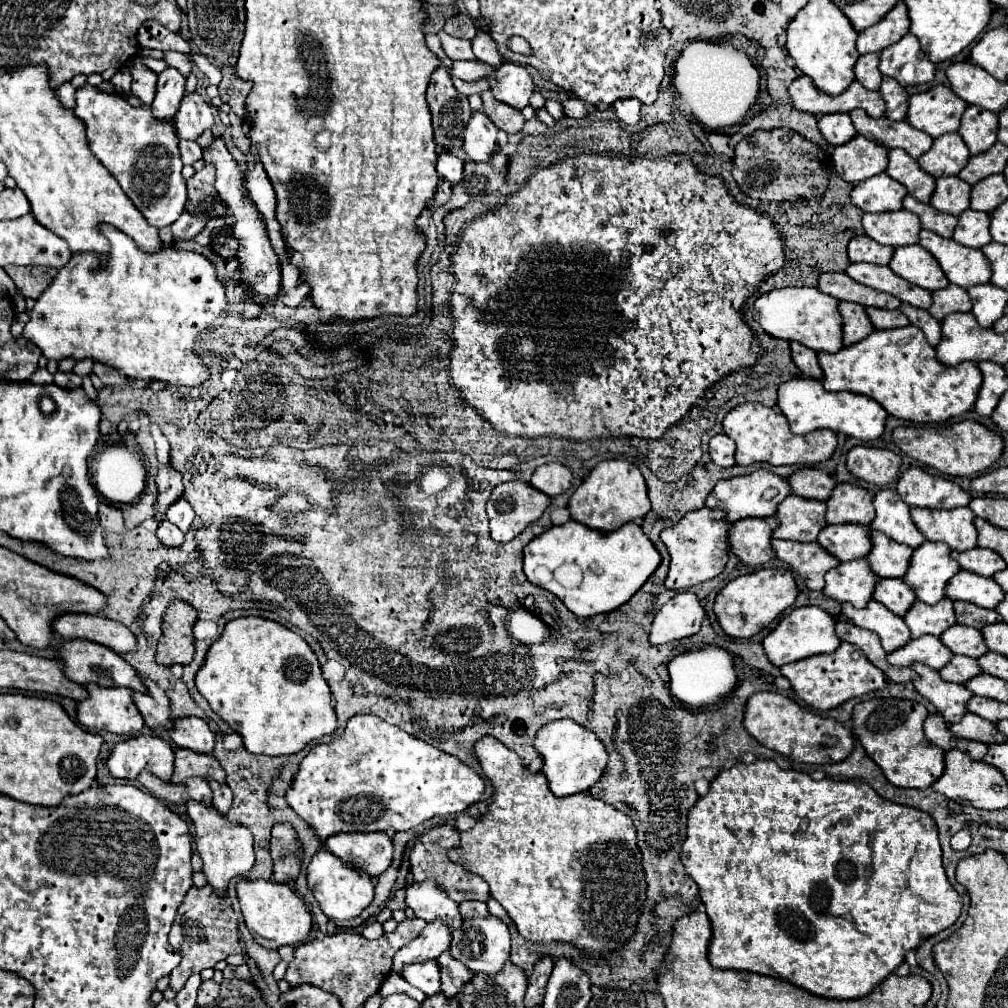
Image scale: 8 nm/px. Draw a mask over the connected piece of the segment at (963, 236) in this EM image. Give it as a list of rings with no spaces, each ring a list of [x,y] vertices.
[[[966,210],[958,216],[954,240],[958,244],[970,246],[970,248],[982,248],[984,244],[992,242],[988,226],[990,226],[990,214]]]

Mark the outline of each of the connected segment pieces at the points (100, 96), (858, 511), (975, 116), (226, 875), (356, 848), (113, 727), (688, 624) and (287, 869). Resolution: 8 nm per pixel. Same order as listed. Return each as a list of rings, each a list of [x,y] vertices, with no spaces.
[[[86,84],[76,90],[74,116],[86,126],[86,140],[92,154],[118,180],[124,194],[156,228],[170,226],[186,206],[186,182],[180,174],[182,160],[178,136],[166,122],[154,122],[150,106],[134,108],[120,94],[106,94]]]
[[[838,484],[830,496],[826,522],[828,524],[870,524],[874,520],[874,494],[856,484]]]
[[[968,106],[966,112],[962,114],[958,134],[964,138],[972,156],[986,152],[996,144],[998,114],[980,106]]]
[[[190,800],[186,802],[186,812],[194,824],[196,832],[196,850],[204,862],[204,874],[208,878],[208,884],[222,896],[226,896],[226,886],[230,878],[244,876],[254,866],[254,842],[248,828],[240,824],[228,822],[224,814],[220,814],[214,806],[206,806],[202,802]]]
[[[384,832],[334,834],[326,840],[326,848],[344,862],[358,862],[366,874],[380,876],[392,862],[392,840]]]
[[[86,684],[88,698],[78,702],[76,716],[86,728],[106,728],[114,734],[134,736],[144,728],[142,714],[132,702],[128,688],[104,688],[98,684]]]
[[[680,592],[670,598],[654,618],[650,642],[668,644],[672,640],[688,638],[700,630],[706,612],[694,592]]]
[[[282,822],[272,828],[270,854],[274,860],[272,880],[290,882],[298,878],[302,864],[302,844],[290,822]]]

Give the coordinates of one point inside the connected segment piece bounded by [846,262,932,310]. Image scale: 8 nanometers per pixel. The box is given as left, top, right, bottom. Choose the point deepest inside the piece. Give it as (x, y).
(882, 278)

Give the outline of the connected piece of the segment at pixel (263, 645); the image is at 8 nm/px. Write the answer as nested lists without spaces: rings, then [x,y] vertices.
[[[240,616],[240,618],[234,618],[234,620],[228,620],[226,626],[224,626],[224,632],[222,636],[208,648],[206,652],[206,658],[204,658],[204,664],[200,666],[200,670],[196,672],[194,676],[196,680],[196,688],[198,692],[208,700],[210,708],[236,732],[242,736],[244,740],[244,748],[250,750],[252,754],[266,754],[266,756],[288,756],[288,754],[294,754],[294,752],[300,752],[308,742],[316,740],[316,738],[322,738],[322,736],[328,736],[336,730],[336,712],[332,708],[332,694],[330,694],[330,688],[322,676],[322,668],[318,664],[318,658],[316,654],[312,652],[312,648],[308,646],[308,642],[296,634],[294,630],[274,622],[274,620],[266,620],[266,618],[256,618],[256,616]]]

